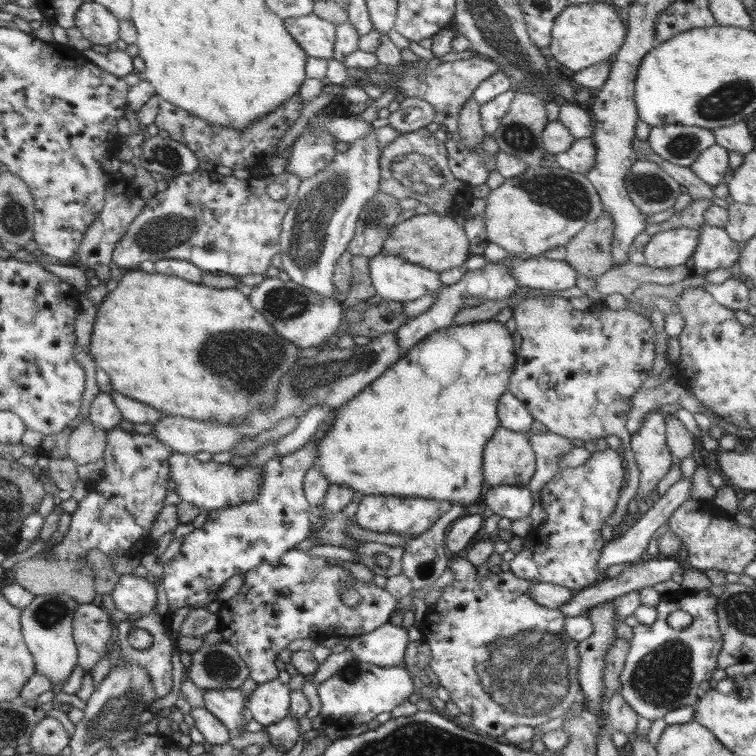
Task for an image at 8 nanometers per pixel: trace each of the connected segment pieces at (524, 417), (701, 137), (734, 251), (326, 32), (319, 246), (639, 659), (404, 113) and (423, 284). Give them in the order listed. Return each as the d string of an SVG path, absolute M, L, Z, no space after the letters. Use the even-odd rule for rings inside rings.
M508 390L497 405L499 424L514 433L528 433L534 422L526 406Z
M661 124L651 128L650 148L667 162L690 167L706 148L715 143L714 133L698 126Z
M704 224L700 227L700 242L690 258L690 266L697 274L716 268L729 269L740 255L740 246L724 228Z
M314 13L300 18L286 18L283 24L286 31L306 51L308 56L333 58L336 25L319 18Z
M372 128L364 138L351 141L345 152L337 153L330 167L316 172L316 176L306 178L299 184L296 198L281 222L280 256L282 267L290 276L290 281L298 283L324 297L332 297L342 303L346 293L336 292L332 284L333 272L341 254L347 250L348 243L354 238L359 216L364 212L368 202L379 191L381 178L379 159L383 156L382 146L376 140L376 128Z
M678 588L675 592L662 595L655 606L658 616L654 624L644 626L638 623L633 628L634 638L629 642L631 648L624 670L620 673L622 689L619 693L639 716L651 721L658 720L672 710L694 707L699 700L700 683L711 680L723 644L722 634L718 630L717 604L717 597L708 589L688 592ZM676 610L684 610L692 616L688 627L676 630L668 625L666 618Z
M421 98L399 99L399 105L392 111L388 118L388 126L401 133L414 132L435 122L436 112L434 106Z
M382 252L369 259L371 283L382 300L408 302L424 294L439 292L444 284L439 273L416 265L400 256Z

